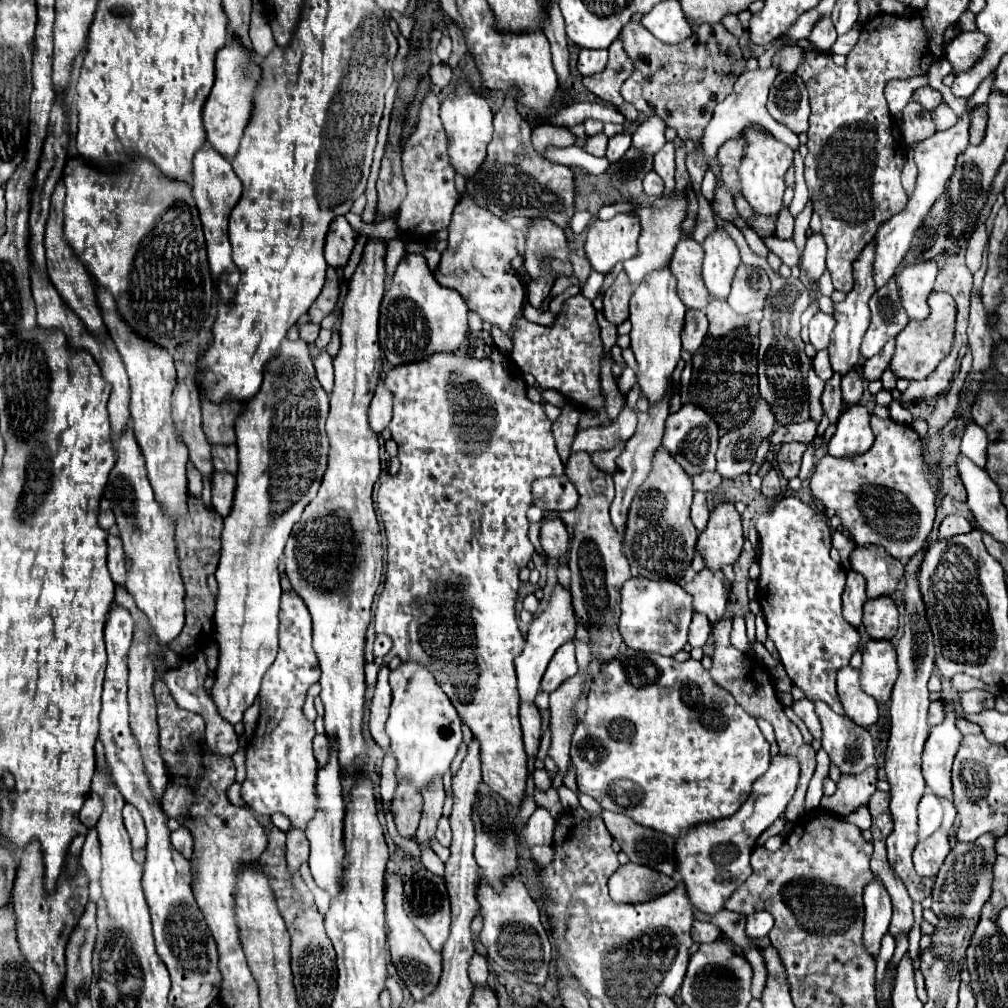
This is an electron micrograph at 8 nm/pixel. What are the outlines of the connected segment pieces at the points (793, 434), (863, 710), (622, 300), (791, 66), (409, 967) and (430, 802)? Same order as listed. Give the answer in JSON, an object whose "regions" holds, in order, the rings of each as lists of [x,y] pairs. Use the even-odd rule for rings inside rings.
{"regions":[[[[806,420],[806,422],[800,422],[800,424],[780,426],[780,428],[772,434],[770,442],[776,444],[776,446],[782,446],[782,444],[786,444],[786,442],[804,442],[804,444],[808,444],[808,442],[812,442],[814,436],[816,436],[816,426],[818,426],[818,424],[816,424],[814,420]]],[[[852,666],[838,670],[838,696],[846,716],[862,728],[870,728],[878,720],[878,704],[860,686],[860,672]]],[[[620,272],[616,282],[604,294],[604,316],[610,324],[620,326],[622,322],[628,320],[628,302],[630,302],[632,292],[634,290],[630,288],[626,274]]],[[[788,46],[786,50],[782,50],[774,60],[780,62],[780,68],[784,72],[794,72],[804,60],[804,48],[800,46]]],[[[390,876],[386,880],[386,924],[388,924],[388,946],[390,946],[390,954],[392,954],[392,964],[398,968],[398,974],[402,978],[402,982],[408,986],[412,998],[416,1002],[420,1002],[422,998],[430,996],[442,976],[442,956],[440,952],[434,952],[434,948],[428,944],[428,940],[424,938],[424,934],[410,922],[408,914],[404,912],[404,888],[402,888],[402,880],[396,876]]],[[[440,780],[430,790],[424,790],[424,812],[422,812],[420,828],[416,832],[418,844],[430,846],[430,840],[434,838],[438,820],[442,816],[444,798],[446,798],[446,794],[444,794],[444,788],[442,788],[442,782]]]]}

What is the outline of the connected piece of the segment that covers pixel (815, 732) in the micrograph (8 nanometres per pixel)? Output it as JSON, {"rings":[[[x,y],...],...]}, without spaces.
{"rings":[[[802,698],[802,700],[796,700],[792,704],[792,710],[796,712],[796,716],[802,718],[802,722],[806,724],[806,728],[810,730],[810,734],[820,740],[822,738],[822,728],[820,728],[820,722],[818,722],[818,716],[814,714],[814,702],[810,702],[808,698]]]}

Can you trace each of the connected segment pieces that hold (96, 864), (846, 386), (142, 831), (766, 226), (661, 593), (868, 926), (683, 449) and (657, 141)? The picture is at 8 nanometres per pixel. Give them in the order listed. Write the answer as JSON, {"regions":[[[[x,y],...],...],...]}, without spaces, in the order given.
{"regions":[[[[94,828],[86,834],[86,842],[84,842],[84,848],[82,848],[80,862],[82,862],[82,868],[86,870],[90,882],[100,880],[100,872],[102,872],[102,862],[100,862],[100,842],[98,842],[98,834],[96,834]]],[[[848,372],[844,378],[842,378],[842,398],[848,406],[856,406],[860,404],[860,398],[862,398],[862,378],[858,376],[858,372]]],[[[126,804],[122,816],[124,816],[124,826],[126,826],[126,830],[130,834],[130,840],[132,840],[132,850],[134,852],[142,850],[146,846],[146,826],[144,826],[144,820],[142,820],[140,812],[134,806]]],[[[756,214],[756,220],[750,226],[756,230],[758,236],[772,236],[774,234],[774,222],[776,222],[776,218]]],[[[630,578],[622,586],[620,602],[620,634],[628,648],[640,652],[658,652],[662,656],[674,656],[688,642],[688,626],[692,620],[692,598],[674,582],[652,582],[646,578]]],[[[874,876],[864,890],[864,908],[866,908],[866,924],[864,924],[864,946],[876,956],[880,950],[880,940],[888,932],[892,918],[892,902],[886,888],[880,884],[878,876]]],[[[684,404],[678,412],[670,414],[666,420],[666,434],[662,446],[674,456],[674,460],[686,470],[688,476],[700,472],[714,472],[716,470],[716,448],[718,448],[718,426],[716,422],[694,404]]],[[[650,116],[632,134],[632,146],[642,150],[642,154],[656,154],[666,144],[664,130],[666,124],[658,116]]]]}

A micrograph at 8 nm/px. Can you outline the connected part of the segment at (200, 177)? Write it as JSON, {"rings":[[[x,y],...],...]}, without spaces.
{"rings":[[[204,146],[196,152],[194,156],[194,182],[192,182],[192,194],[200,212],[200,222],[204,228],[204,236],[206,236],[206,248],[208,248],[208,262],[210,262],[210,270],[214,276],[214,282],[218,280],[218,276],[222,272],[230,272],[228,282],[230,286],[234,286],[240,280],[238,270],[232,264],[232,248],[230,248],[230,240],[228,240],[228,218],[232,208],[236,206],[236,202],[240,200],[242,194],[242,182],[240,178],[234,174],[230,160],[226,160],[220,152],[216,152],[212,146]]]}

